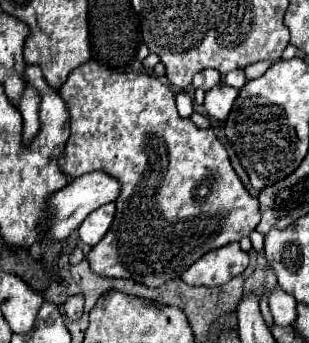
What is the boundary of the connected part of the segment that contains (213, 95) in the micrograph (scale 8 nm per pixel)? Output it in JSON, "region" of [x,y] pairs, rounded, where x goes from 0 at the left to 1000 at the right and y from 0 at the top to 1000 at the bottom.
{"region":[[[702,245],[696,257],[683,257],[670,274],[663,274],[663,321],[683,344],[696,350],[728,350],[735,332],[748,327],[748,309],[767,286],[773,262],[761,257],[741,257],[728,245]]]}

